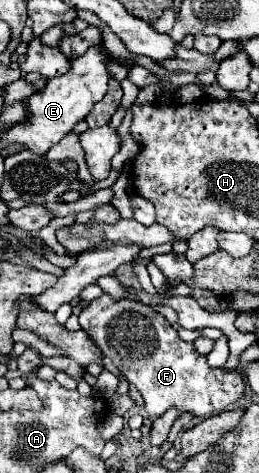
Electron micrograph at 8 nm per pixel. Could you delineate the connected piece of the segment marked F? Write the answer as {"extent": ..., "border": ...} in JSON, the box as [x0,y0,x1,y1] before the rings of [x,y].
{"extent":[79,294,243,418],"border":[[[101,294],[81,310],[79,324],[97,348],[141,392],[145,410],[151,418],[159,418],[171,408],[179,414],[189,412],[207,418],[227,410],[227,406],[243,398],[243,376],[237,370],[211,368],[207,356],[199,354],[193,342],[181,340],[177,330],[153,306],[135,300],[113,300]]]}

